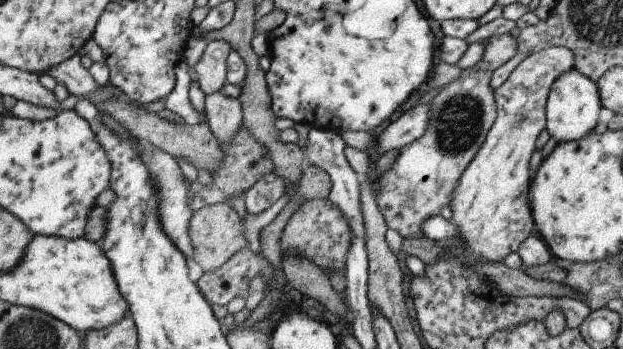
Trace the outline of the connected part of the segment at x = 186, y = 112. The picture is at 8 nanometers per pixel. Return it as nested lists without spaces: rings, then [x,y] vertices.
[[[183,59],[178,66],[174,67],[176,72],[176,86],[166,98],[165,108],[178,114],[183,118],[184,122],[189,125],[199,125],[200,123],[207,122],[205,111],[197,111],[188,101],[188,87],[189,76],[186,72],[186,61]]]

